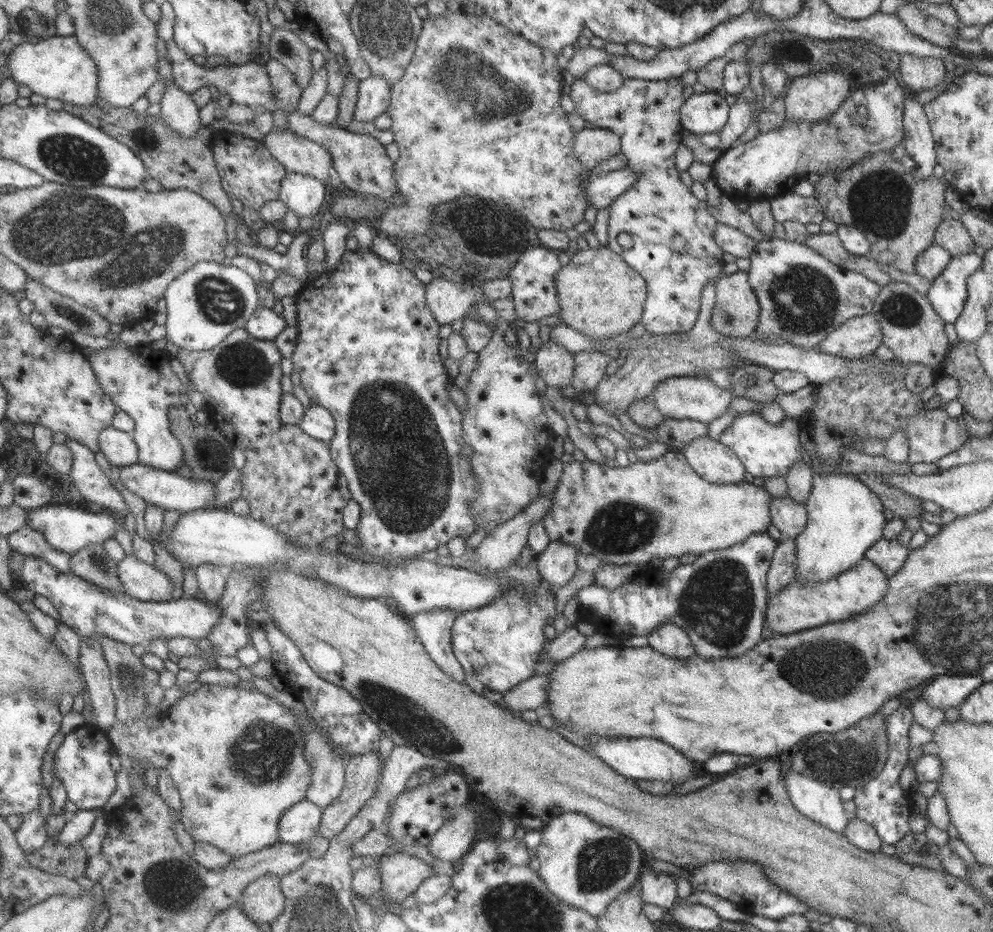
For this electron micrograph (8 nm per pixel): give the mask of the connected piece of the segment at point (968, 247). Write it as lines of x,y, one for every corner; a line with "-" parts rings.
944,217
937,226
932,242
947,250
949,257
974,252
974,242
961,225
960,220
955,221
948,217

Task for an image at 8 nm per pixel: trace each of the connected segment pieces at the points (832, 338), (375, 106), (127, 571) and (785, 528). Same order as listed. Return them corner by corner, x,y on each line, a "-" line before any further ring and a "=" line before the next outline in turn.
872,313
856,316
829,332
815,350
845,359
874,354
881,344
881,330
=
379,74
360,80
352,122
368,122
371,126
379,114
386,112
390,103
390,86
=
125,555
116,564
116,575
126,595
140,601
168,601
173,585
160,570
151,564
139,562
136,557
=
772,497
769,505
771,524
781,536
794,539
806,525
807,515
804,503
789,497

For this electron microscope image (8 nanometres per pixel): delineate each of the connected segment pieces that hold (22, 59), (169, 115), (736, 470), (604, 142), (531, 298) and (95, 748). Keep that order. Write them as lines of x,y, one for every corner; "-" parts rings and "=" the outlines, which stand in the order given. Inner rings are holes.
73,34
71,35
53,35
45,40
35,42
22,42
13,47
8,54
7,70
9,78
17,84
21,83
31,89
33,94
39,94
43,98
57,98
63,103
69,103
77,106
91,106
98,98
98,72
93,59
86,53
86,50
77,42
=
159,76
164,92
159,100
159,118
182,137
191,138
203,126
199,123
198,106
190,94
184,93
171,79
=
706,435
694,438
681,449
689,468
709,484
737,484
743,481
743,463
718,440
=
583,128
575,133
574,157
587,169
620,152
620,138
602,128
=
529,246
519,260
511,266
506,278
511,282
510,297
514,304
514,313
525,323
539,320
543,316
556,314
559,310
553,278
560,270
557,253
545,246
=
91,724
79,726
65,735
63,743
53,753
52,776
60,778
66,799
76,805
79,811
101,811
115,790
115,771
109,765
113,754
113,748
104,732

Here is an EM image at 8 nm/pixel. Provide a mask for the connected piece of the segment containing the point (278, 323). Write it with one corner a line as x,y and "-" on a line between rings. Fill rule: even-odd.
257,307
245,322
244,330
253,338
273,341
287,327
283,314
277,315
269,308

